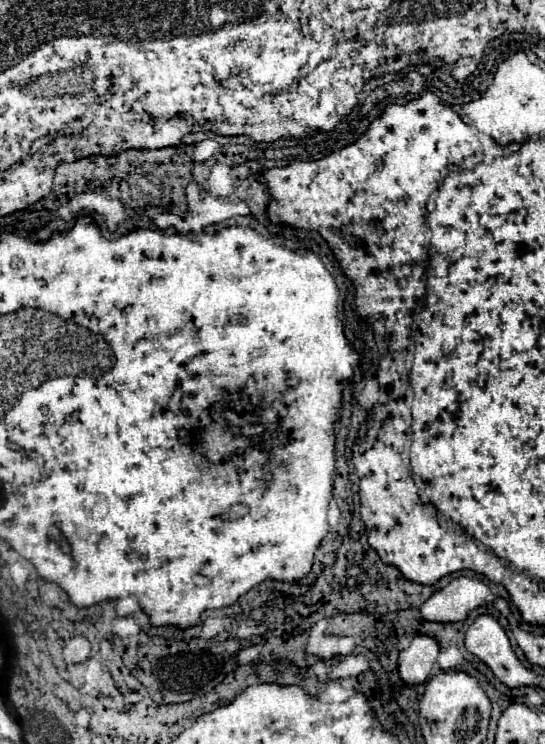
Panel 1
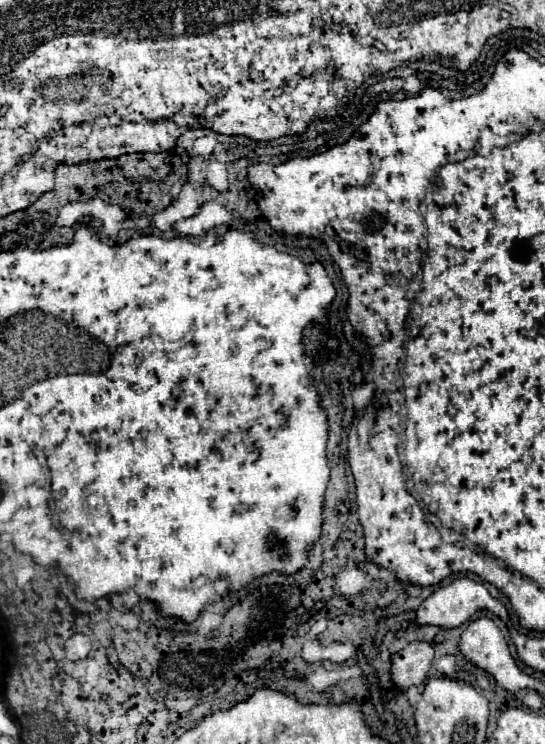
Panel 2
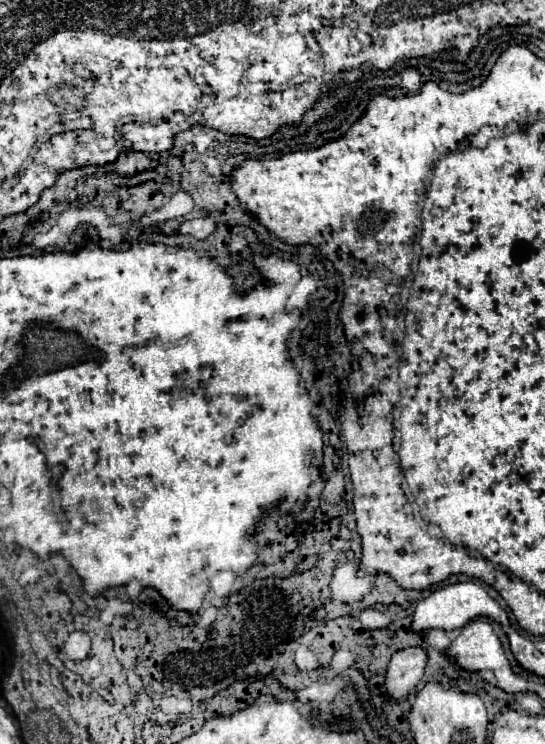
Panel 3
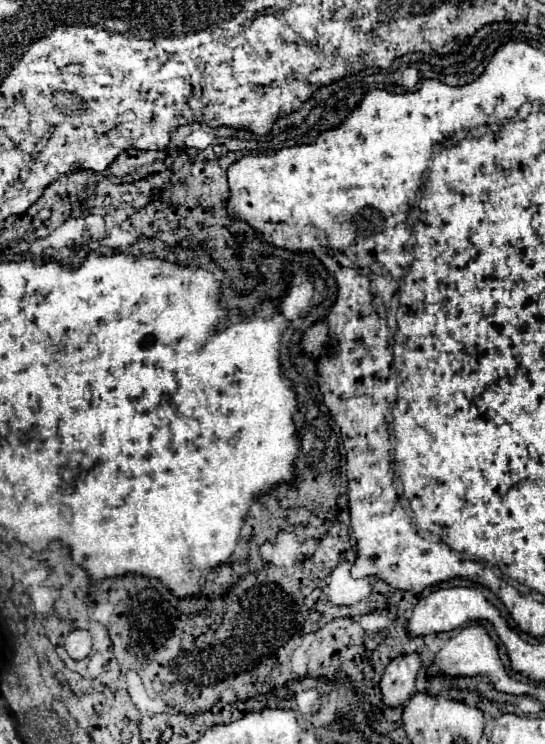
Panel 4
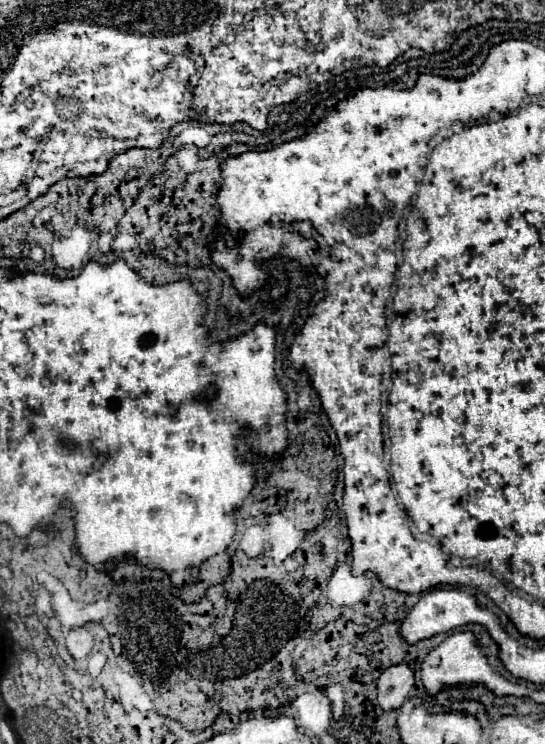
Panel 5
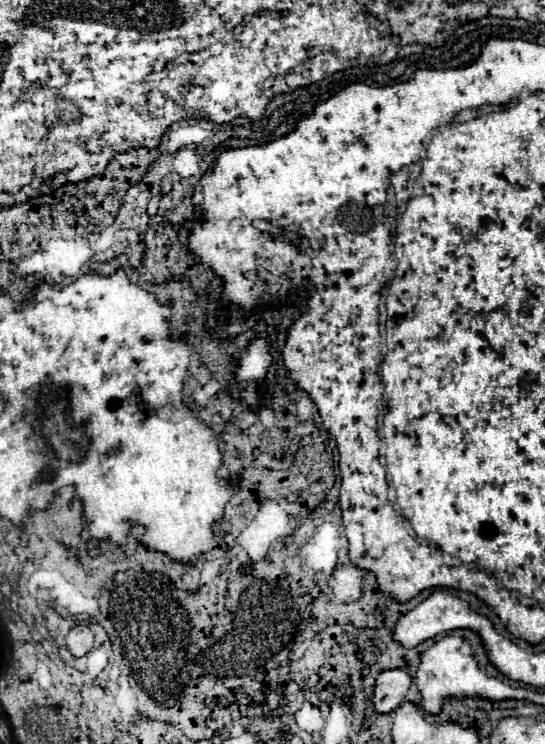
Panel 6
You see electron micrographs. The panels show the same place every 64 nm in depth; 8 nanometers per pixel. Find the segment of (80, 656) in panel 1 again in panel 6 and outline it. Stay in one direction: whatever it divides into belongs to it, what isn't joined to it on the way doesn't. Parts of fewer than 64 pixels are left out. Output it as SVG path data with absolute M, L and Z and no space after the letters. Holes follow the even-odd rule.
M76 624L68 636L66 636L66 646L74 656L84 656L92 650L94 636L86 624Z

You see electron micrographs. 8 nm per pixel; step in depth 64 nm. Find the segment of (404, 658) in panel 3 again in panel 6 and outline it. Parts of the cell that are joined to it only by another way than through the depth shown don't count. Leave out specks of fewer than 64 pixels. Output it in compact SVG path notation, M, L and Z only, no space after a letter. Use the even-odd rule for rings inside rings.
M400 668L382 672L376 678L374 698L372 698L376 712L378 714L386 714L386 712L396 710L402 704L410 684L412 684L412 678L404 670L400 670Z

